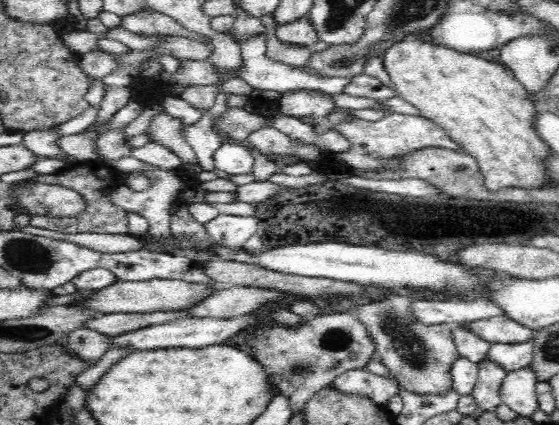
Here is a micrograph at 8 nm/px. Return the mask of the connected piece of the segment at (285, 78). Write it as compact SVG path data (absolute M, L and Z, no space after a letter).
M266 33L259 34L257 38L250 38L242 41L240 44L241 56L243 64L241 68L235 73L235 77L246 81L248 85L253 88L267 89L278 91L281 94L292 92L298 89L316 89L324 93L339 94L350 83L353 77L322 77L316 74L308 74L308 72L292 67L278 67L274 66L271 59L266 56Z

